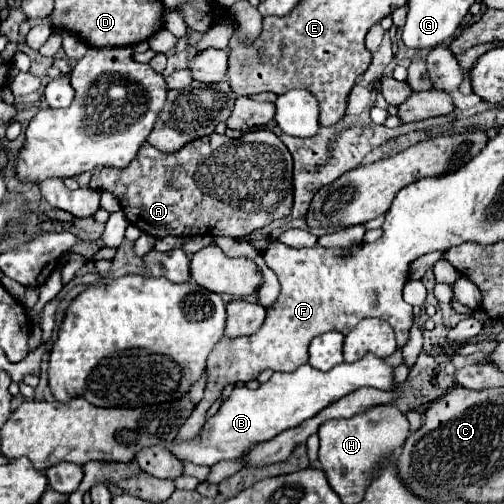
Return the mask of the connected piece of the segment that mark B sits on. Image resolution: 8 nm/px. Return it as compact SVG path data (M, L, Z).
M366 355L354 363L340 363L330 371L318 371L308 363L298 367L292 373L274 373L266 383L258 389L234 387L230 397L220 405L220 411L204 423L204 429L198 439L186 443L172 443L170 451L178 459L192 461L196 465L212 467L218 461L236 459L254 443L270 441L282 431L294 429L306 419L318 415L324 407L336 403L338 399L354 393L360 387L374 387L382 391L394 389L394 365L378 355Z

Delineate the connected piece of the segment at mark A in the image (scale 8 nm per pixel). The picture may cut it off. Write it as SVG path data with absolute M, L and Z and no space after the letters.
M256 129L256 131L248 131L244 133L240 139L230 139L228 135L206 135L200 139L194 139L194 143L186 143L182 149L174 151L174 153L164 153L156 147L150 147L148 143L144 143L142 151L138 151L138 157L124 169L116 169L116 167L104 167L98 173L92 175L90 181L90 189L108 189L112 191L122 205L122 211L126 215L126 219L136 225L140 231L152 235L152 237L168 237L168 235L176 235L176 237L194 237L194 235L222 235L222 237L244 237L250 235L252 231L258 231L266 225L270 225L276 219L288 217L290 215L290 207L292 207L292 155L286 149L286 145L270 131L270 129Z

